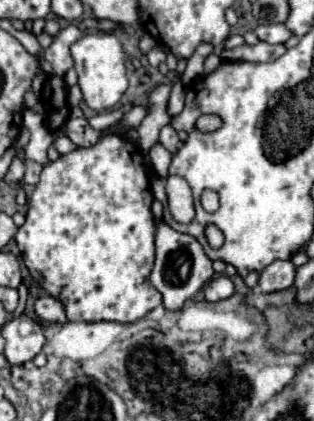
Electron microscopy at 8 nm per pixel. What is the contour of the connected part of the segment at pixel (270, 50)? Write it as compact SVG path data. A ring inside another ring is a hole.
M258 42L256 46L238 46L234 50L224 50L222 52L222 60L228 62L238 62L238 60L246 60L246 62L270 62L276 60L278 56L282 56L286 52L284 44L266 44L266 42Z

